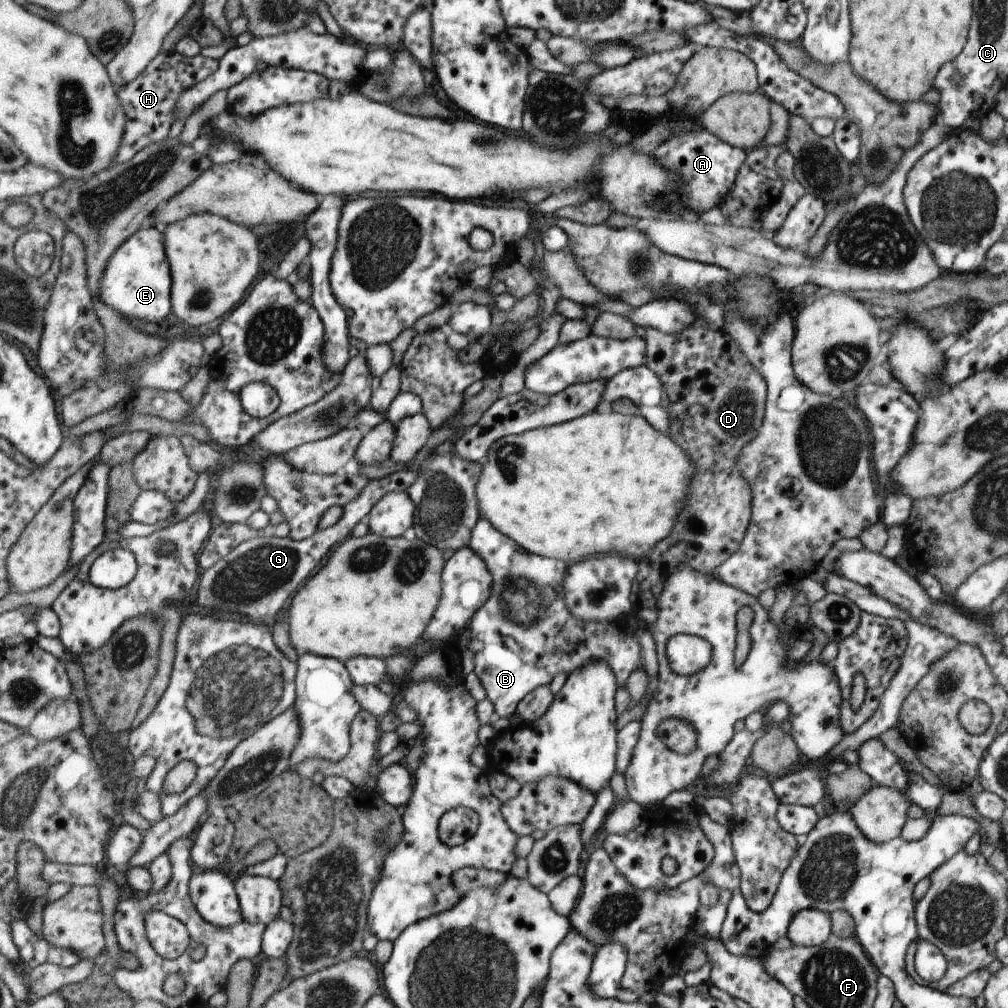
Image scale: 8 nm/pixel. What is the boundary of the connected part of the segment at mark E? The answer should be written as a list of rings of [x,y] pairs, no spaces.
[[[152,226],[136,232],[111,256],[103,280],[101,300],[123,316],[137,318],[141,322],[161,324],[172,313],[172,286],[170,264],[167,258],[165,234],[162,228]]]

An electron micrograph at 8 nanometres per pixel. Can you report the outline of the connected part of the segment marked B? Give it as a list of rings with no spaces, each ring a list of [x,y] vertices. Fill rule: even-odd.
[[[485,518],[478,519],[467,545],[483,560],[493,580],[490,597],[471,615],[467,628],[469,650],[473,652],[472,671],[492,704],[494,718],[508,719],[528,692],[549,684],[557,672],[579,672],[591,660],[603,660],[615,672],[619,686],[624,686],[633,670],[643,669],[637,642],[640,630],[631,628],[626,618],[585,622],[565,608],[563,574],[571,564],[529,554]]]

